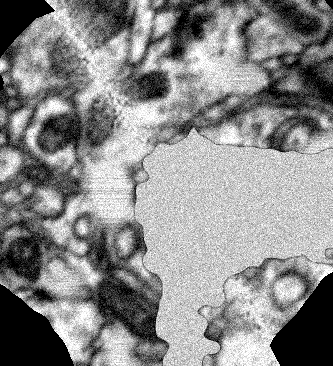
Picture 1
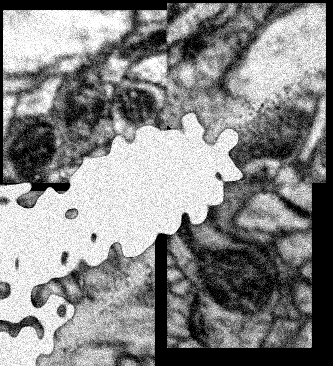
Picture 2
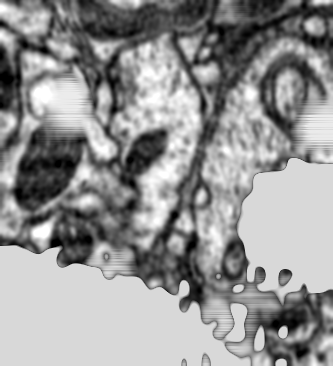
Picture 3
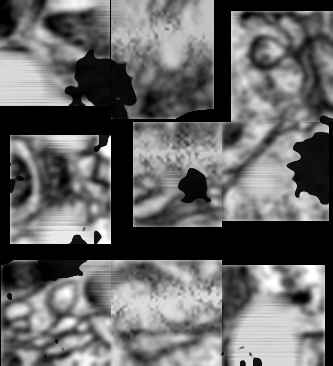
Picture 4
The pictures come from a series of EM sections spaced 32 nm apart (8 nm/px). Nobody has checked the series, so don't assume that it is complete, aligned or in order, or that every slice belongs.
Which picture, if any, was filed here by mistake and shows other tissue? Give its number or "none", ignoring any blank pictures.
2

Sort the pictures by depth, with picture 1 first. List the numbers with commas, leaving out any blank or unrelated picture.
1, 3, 4

